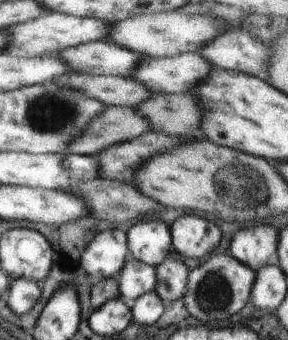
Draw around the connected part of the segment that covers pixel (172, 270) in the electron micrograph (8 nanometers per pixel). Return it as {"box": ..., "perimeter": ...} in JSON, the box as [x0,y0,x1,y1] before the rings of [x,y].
{"box":[154,254,190,302],"perimeter":[[[169,254],[155,269],[157,279],[154,290],[164,302],[172,302],[185,295],[190,271],[181,259]]]}

